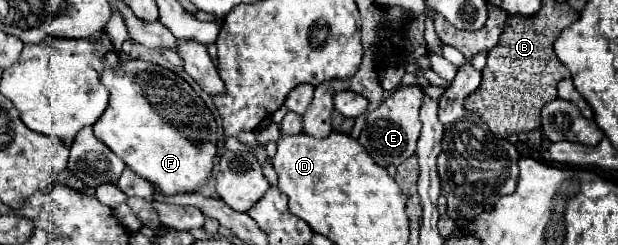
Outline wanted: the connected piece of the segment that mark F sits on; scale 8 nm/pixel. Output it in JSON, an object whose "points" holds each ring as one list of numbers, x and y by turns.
{"points":[[132,59,118,63,116,69,104,71,102,83,110,91,108,109,94,125,94,133,102,143,106,143,134,173,148,179,164,195,194,193,208,183,218,151,218,127,206,103,182,77,164,67]]}

